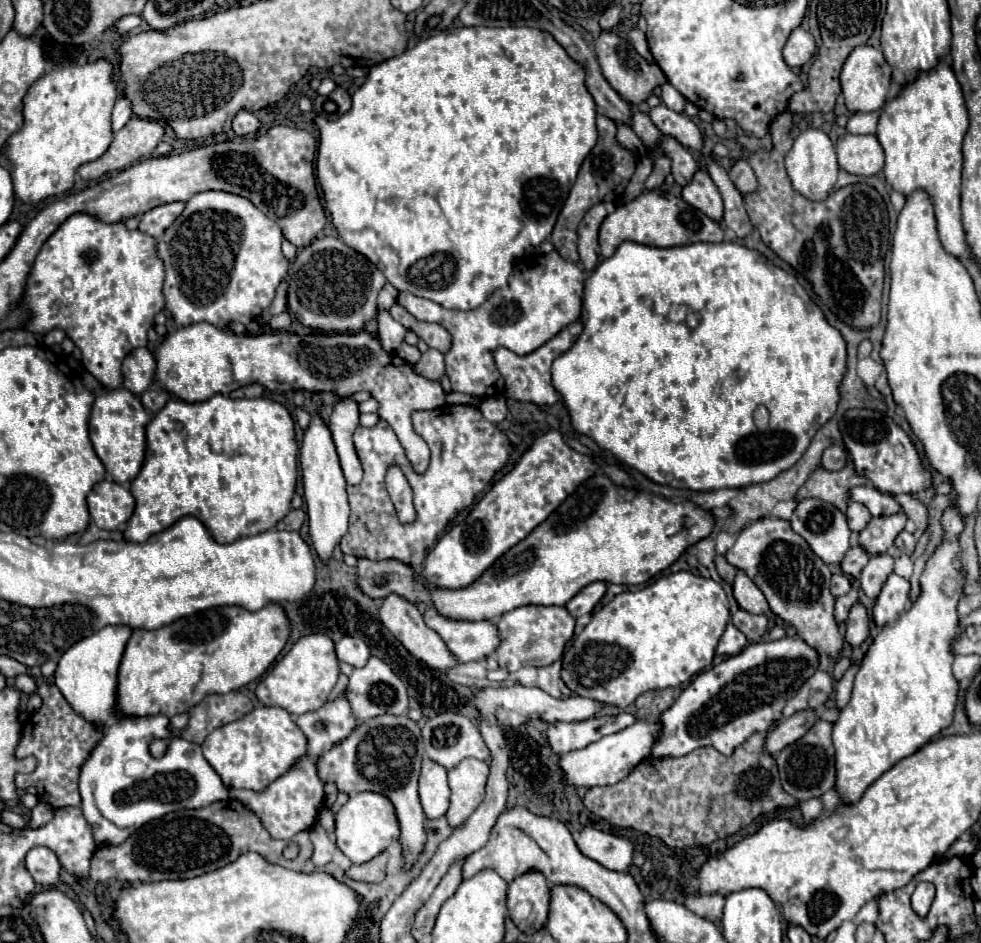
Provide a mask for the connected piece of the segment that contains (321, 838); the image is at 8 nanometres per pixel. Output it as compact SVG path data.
M313 826L311 830L309 830L309 834L311 834L311 842L313 842L313 856L311 856L311 860L315 862L315 866L317 868L321 868L321 866L325 866L327 862L331 862L331 856L333 856L333 852L337 850L337 846L335 846L335 842L331 840L331 836L329 836L329 832L323 828L323 826Z

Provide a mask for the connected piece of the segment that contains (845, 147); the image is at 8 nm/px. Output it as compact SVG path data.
M843 134L837 140L839 168L855 176L875 176L883 170L883 148L873 134Z

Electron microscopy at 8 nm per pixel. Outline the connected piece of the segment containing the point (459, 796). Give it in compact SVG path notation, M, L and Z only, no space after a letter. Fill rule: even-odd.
M467 758L449 770L449 788L451 788L451 806L445 814L451 828L465 824L467 816L483 802L485 782L489 776L489 766L483 760Z

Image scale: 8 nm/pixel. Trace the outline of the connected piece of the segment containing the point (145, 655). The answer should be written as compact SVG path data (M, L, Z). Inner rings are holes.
M269 604L257 612L247 612L239 606L227 606L227 608L219 608L219 610L205 610L187 618L179 618L169 626L157 628L157 630L133 630L127 646L125 646L125 654L123 660L119 664L119 676L117 676L117 712L121 716L135 716L135 718L143 718L143 716L155 716L155 714L163 714L163 716L175 716L181 712L187 712L189 708L193 708L195 704L199 704L205 696L209 694L227 694L231 690L239 690L241 686L257 680L259 676L265 674L265 670L275 662L275 658L281 654L283 646L287 644L287 636L289 636L289 620L283 612L283 608L279 604Z

